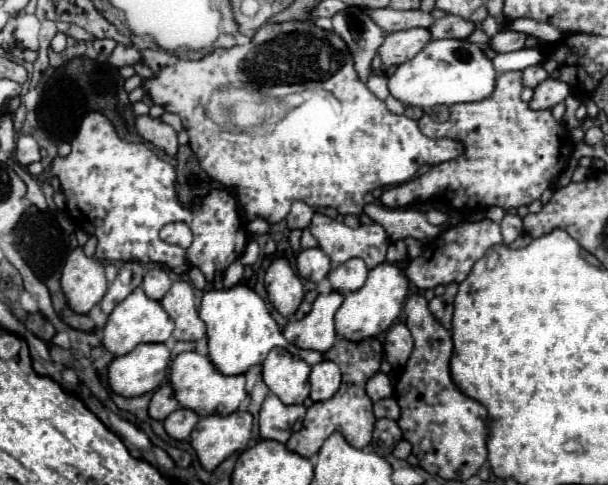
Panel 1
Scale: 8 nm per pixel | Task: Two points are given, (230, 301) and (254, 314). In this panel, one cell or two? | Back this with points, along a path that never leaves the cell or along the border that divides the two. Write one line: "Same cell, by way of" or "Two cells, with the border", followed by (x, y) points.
Same cell, by way of (244, 298)

